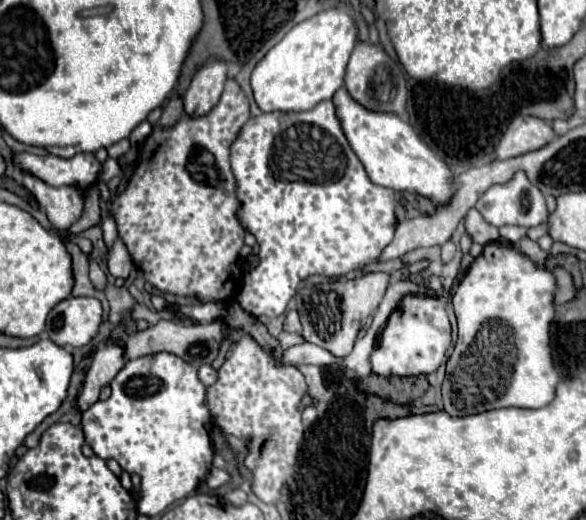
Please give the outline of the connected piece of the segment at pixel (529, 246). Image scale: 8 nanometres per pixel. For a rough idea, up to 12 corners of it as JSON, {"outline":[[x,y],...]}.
{"outline":[[523,237],[515,243],[517,249],[527,253],[537,265],[545,265],[547,251],[535,241]]}

